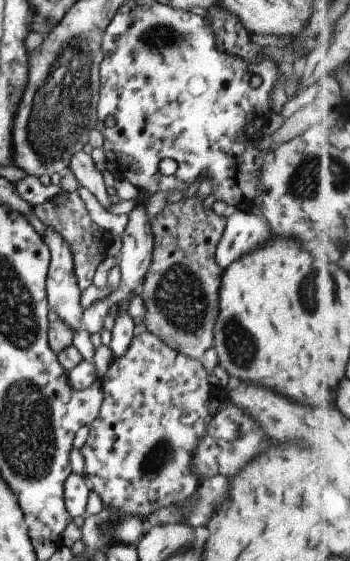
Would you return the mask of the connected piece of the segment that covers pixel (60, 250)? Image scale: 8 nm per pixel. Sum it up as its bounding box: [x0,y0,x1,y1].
[42,226,83,333]

